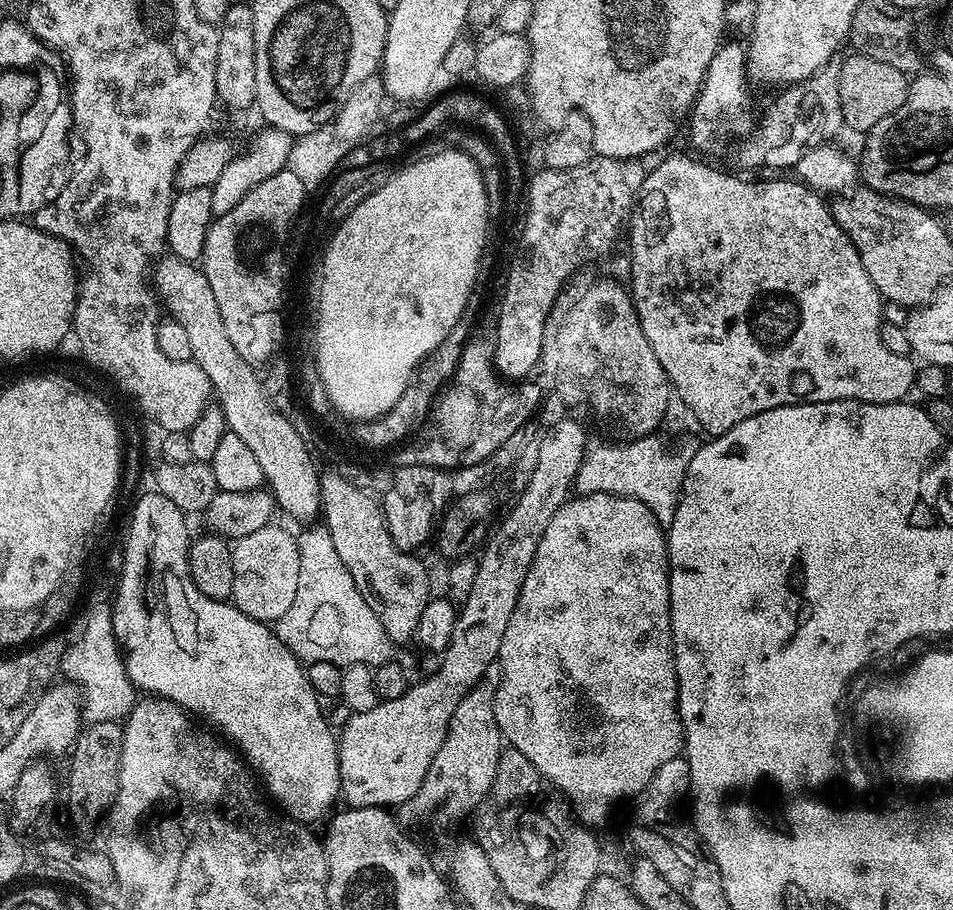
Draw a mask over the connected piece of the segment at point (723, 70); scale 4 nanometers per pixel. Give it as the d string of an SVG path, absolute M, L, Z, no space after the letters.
M740 42L728 43L721 43L720 49L714 54L686 124L686 132L688 128L688 136L696 148L712 148L715 144L722 143L727 136L747 135L754 126L751 92L753 89L748 79L746 48Z

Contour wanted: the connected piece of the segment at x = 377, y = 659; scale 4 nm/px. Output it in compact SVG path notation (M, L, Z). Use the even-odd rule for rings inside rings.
M316 526L305 527L308 529L296 536L300 559L298 576L304 576L302 568L320 568L320 592L304 592L304 608L296 608L296 620L292 620L292 636L296 636L296 644L292 644L290 651L296 648L297 660L305 665L334 662L341 666L379 666L387 663L393 655L394 644L374 616L374 611L366 604L366 599L354 586L350 570L342 566L342 558L338 558L338 550L334 550L327 528L312 527Z

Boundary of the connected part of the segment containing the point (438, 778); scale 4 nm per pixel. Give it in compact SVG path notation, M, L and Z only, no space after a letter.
M484 682L477 684L458 706L454 706L454 718L450 718L442 750L434 754L434 762L430 762L430 770L422 786L418 786L418 794L395 809L394 815L401 828L421 828L432 836L444 836L454 831L460 820L467 821L492 788L496 760L502 751L502 737L498 718L494 718L496 690L486 685Z

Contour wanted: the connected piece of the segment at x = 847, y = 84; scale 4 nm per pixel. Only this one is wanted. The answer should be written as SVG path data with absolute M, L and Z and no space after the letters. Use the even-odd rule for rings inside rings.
M851 54L840 60L840 77L838 78L838 95L842 98L842 118L844 128L867 134L882 118L894 114L902 102L906 102L909 77L902 70L886 66L877 59Z

